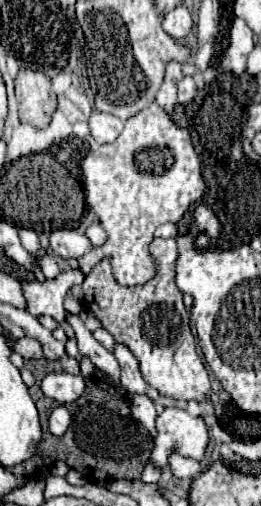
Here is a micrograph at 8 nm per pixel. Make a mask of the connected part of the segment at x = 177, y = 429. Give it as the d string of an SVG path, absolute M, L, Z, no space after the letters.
M166 407L156 419L156 429L158 435L150 455L154 465L164 469L172 453L202 461L208 447L208 429L204 419L192 417L188 411L178 407Z

